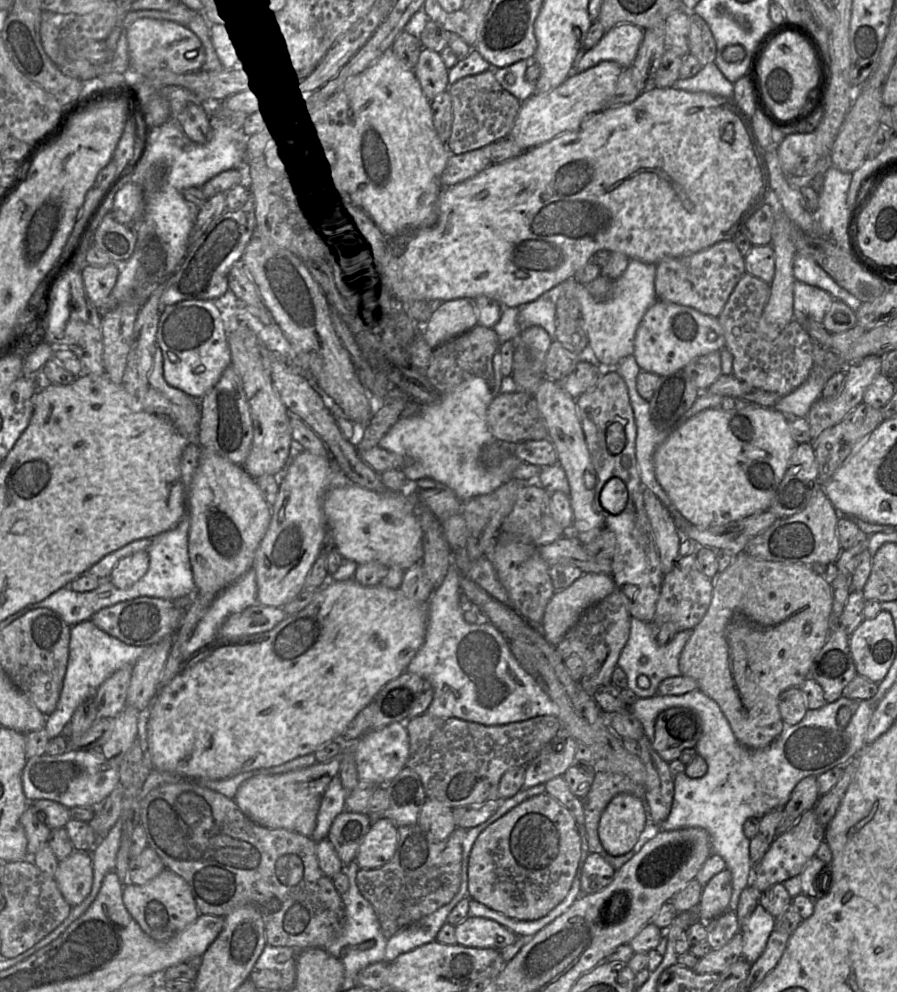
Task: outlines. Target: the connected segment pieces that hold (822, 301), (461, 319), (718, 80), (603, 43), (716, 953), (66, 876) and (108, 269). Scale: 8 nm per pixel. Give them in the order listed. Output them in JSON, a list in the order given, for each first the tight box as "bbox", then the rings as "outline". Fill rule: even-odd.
[{"bbox":[793,280,834,322],"outline":[[[798,280],[794,282],[793,318],[805,315],[817,322],[822,322],[834,298],[826,291],[805,284]]]},{"bbox":[422,298,477,349],"outline":[[[457,298],[439,303],[422,328],[427,344],[434,349],[477,324],[475,299]]]},{"bbox":[674,63,734,97],"outline":[[[708,63],[698,74],[688,79],[678,79],[674,88],[688,92],[707,92],[724,97],[733,97],[734,84],[719,70],[715,63]]]},{"bbox":[573,23,644,72],"outline":[[[630,23],[618,24],[604,33],[600,41],[591,49],[586,50],[574,66],[573,72],[585,71],[602,61],[614,61],[623,69],[631,67],[644,38],[644,30]]]},{"bbox":[692,933,743,974],"outline":[[[737,933],[726,945],[717,950],[710,950],[700,958],[692,969],[698,974],[721,974],[733,963],[742,958],[743,939]]]},{"bbox":[54,850,92,907],"outline":[[[74,850],[66,859],[58,862],[54,878],[62,896],[71,907],[82,903],[92,889],[91,852]]]},{"bbox":[81,263,118,308],"outline":[[[109,263],[106,266],[85,265],[81,270],[87,295],[96,308],[100,308],[112,292],[118,275],[118,264]]]}]

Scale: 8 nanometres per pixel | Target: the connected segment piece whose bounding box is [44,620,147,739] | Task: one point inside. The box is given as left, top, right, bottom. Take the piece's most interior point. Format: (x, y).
(94, 655)

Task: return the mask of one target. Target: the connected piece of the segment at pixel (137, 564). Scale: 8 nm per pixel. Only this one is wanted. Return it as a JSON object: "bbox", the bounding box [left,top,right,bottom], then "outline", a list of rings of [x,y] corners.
{"bbox":[109,551,148,589],"outline":[[[138,551],[121,558],[113,567],[109,580],[119,589],[128,589],[145,575],[148,566],[148,552]]]}

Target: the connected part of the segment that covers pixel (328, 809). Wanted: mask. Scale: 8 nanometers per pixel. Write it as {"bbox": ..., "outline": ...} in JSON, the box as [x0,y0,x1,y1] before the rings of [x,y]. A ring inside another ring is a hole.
{"bbox":[311,776,347,842],"outline":[[[339,776],[334,777],[328,784],[319,806],[316,826],[311,836],[315,842],[327,837],[333,821],[345,811],[347,795]]]}

